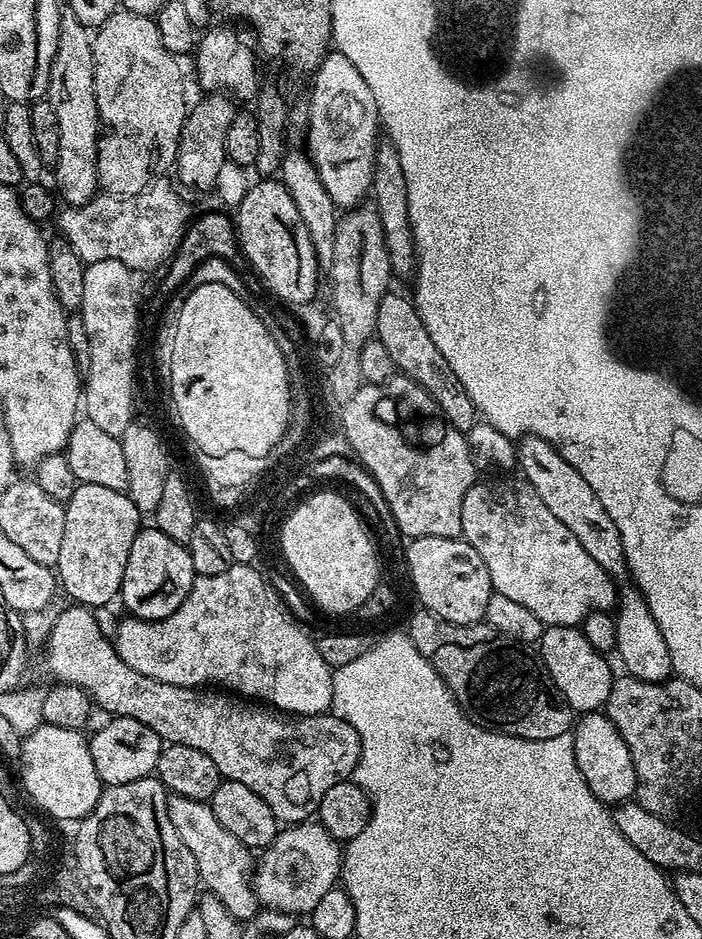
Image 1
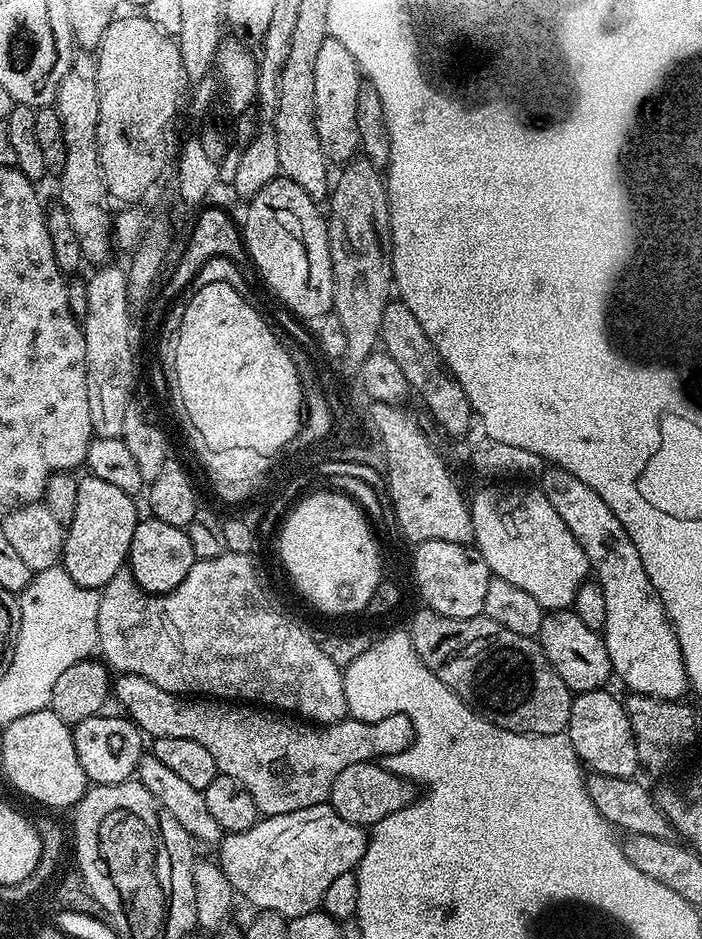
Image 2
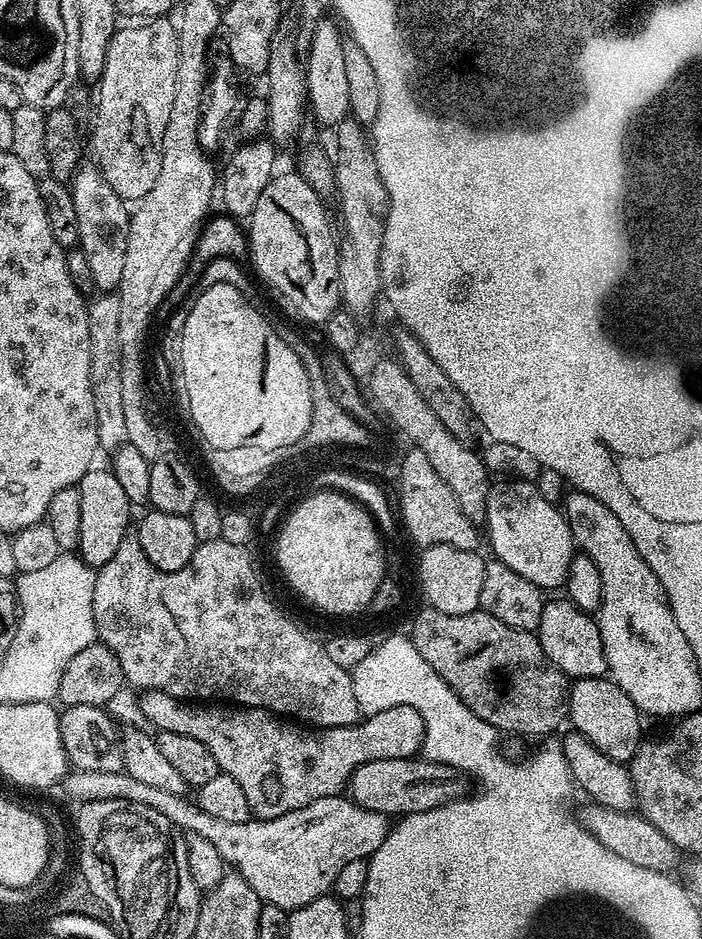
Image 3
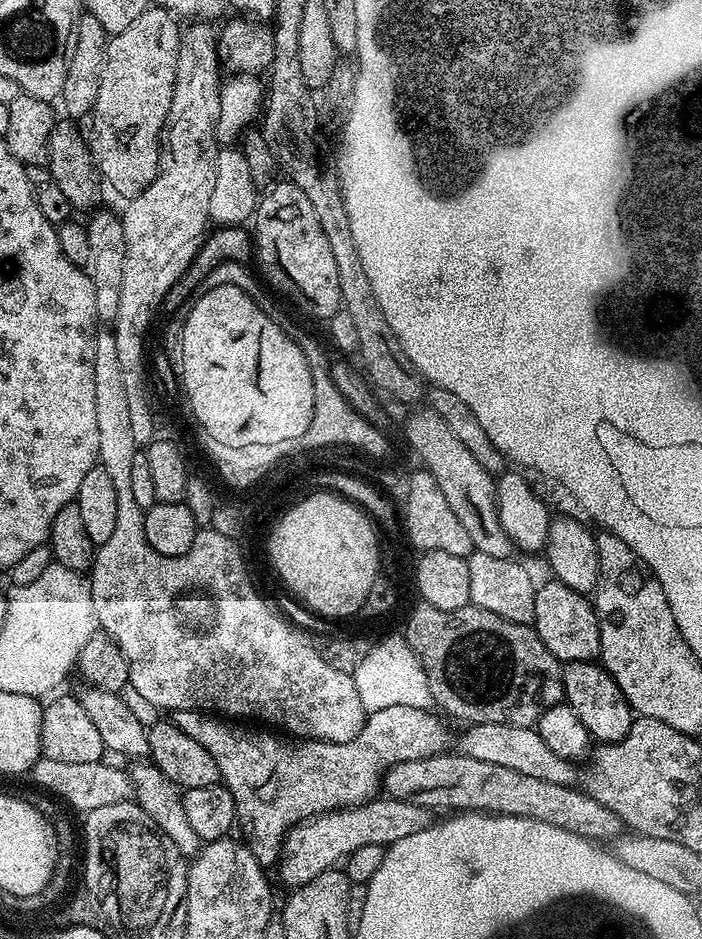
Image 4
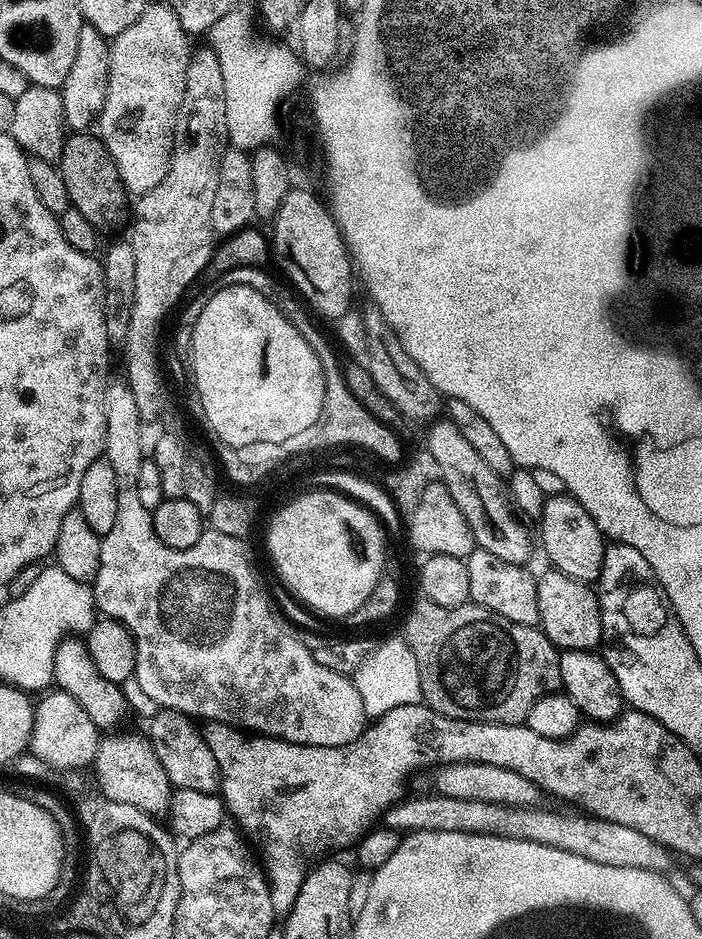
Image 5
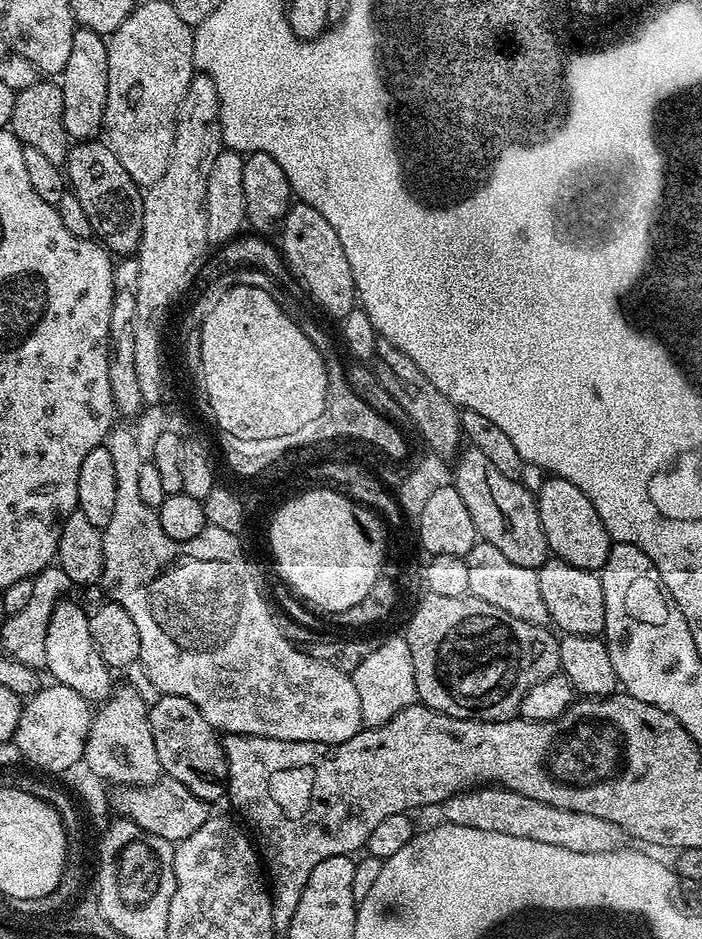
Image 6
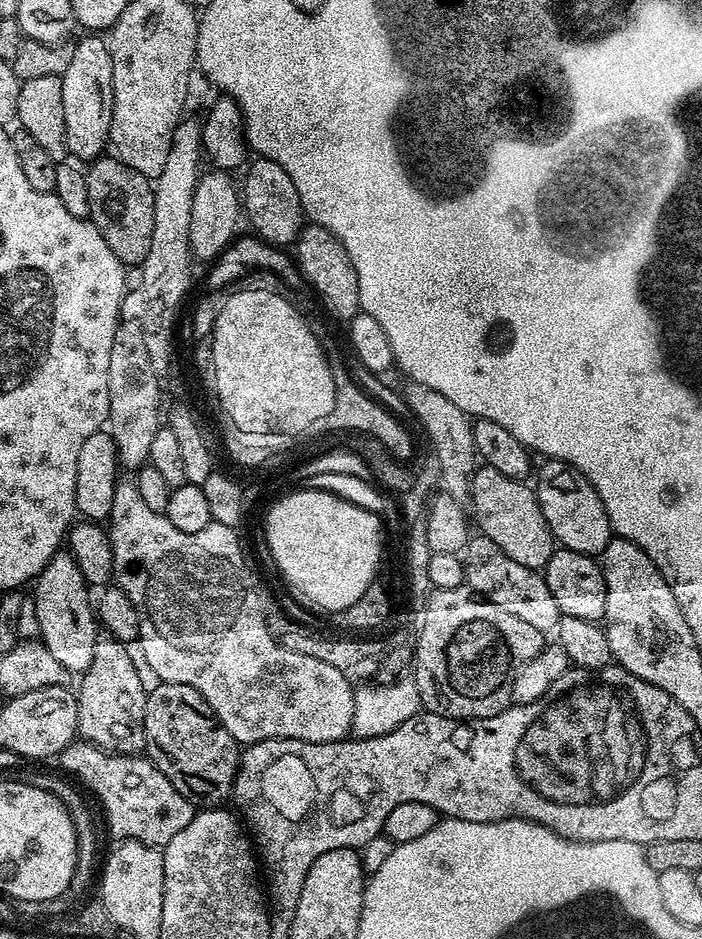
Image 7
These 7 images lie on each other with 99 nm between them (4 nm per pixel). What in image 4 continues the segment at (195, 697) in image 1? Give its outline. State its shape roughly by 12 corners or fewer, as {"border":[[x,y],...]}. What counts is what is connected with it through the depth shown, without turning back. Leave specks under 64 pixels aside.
{"border":[[379,707],[350,742],[170,719],[214,762],[261,866],[288,829],[439,756],[435,711]]}

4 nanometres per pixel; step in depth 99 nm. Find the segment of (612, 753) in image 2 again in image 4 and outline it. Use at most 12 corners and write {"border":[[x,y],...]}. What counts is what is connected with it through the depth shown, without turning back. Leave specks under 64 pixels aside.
{"border":[[573,660],[563,699],[589,737],[616,744],[634,713],[599,663]]}

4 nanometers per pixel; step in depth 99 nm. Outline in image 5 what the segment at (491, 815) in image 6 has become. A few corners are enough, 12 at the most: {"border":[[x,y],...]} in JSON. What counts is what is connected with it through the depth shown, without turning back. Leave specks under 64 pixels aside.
{"border":[[429,794],[387,809],[385,828],[482,832],[592,862],[667,873],[673,853],[592,814]]}

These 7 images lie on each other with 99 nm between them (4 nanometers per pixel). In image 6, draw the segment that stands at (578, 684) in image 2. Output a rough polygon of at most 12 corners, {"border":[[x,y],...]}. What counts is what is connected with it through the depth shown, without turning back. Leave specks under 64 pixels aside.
{"border":[[549,558],[538,569],[548,619],[600,636],[606,602],[596,572]]}

